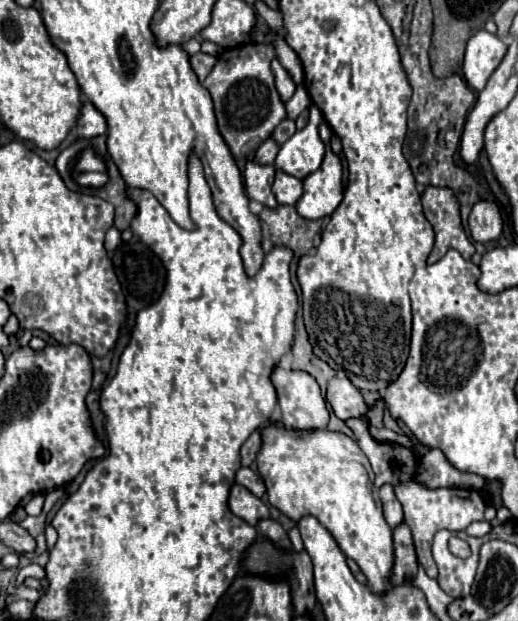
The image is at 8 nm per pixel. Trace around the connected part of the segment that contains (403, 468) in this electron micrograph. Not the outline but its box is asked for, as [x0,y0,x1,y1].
[347,420,485,578]

